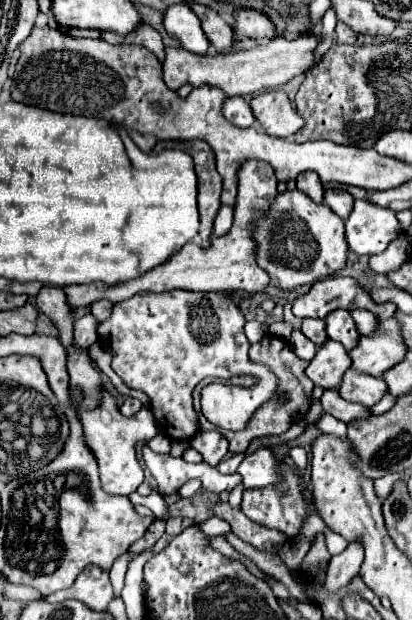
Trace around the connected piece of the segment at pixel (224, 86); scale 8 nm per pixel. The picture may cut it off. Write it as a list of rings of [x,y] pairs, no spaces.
[[[310,33],[310,35],[302,35],[294,41],[286,41],[282,37],[272,39],[266,45],[248,49],[248,51],[234,51],[228,55],[192,55],[184,49],[166,49],[166,61],[162,65],[164,69],[164,81],[170,89],[178,89],[178,85],[184,83],[192,83],[194,87],[200,87],[204,83],[214,85],[218,89],[222,89],[228,97],[236,97],[236,95],[250,95],[258,89],[266,89],[266,87],[280,87],[286,81],[290,81],[292,77],[306,73],[310,67],[316,65],[316,47],[322,41],[320,35]]]

